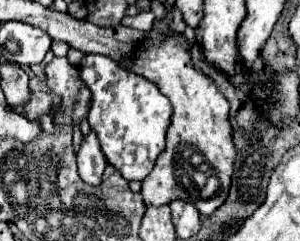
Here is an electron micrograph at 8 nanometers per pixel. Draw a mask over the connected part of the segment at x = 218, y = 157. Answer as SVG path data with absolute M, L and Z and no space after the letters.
M170 16L154 22L146 44L138 48L124 68L152 80L174 106L172 124L166 136L166 150L158 156L154 170L142 182L142 200L146 206L162 206L172 198L192 202L200 214L210 216L228 198L230 180L234 174L236 146L232 140L232 126L228 120L228 100L218 92L214 82L194 68L190 60L190 46L184 38L168 28Z

